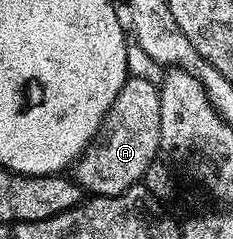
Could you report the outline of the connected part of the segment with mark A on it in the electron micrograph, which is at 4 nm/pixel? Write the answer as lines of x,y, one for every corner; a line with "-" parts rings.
127,78
104,117
102,128
73,164
72,178
83,192
91,196
119,195
143,182
146,171
159,158
162,145
159,90
159,84
152,81

